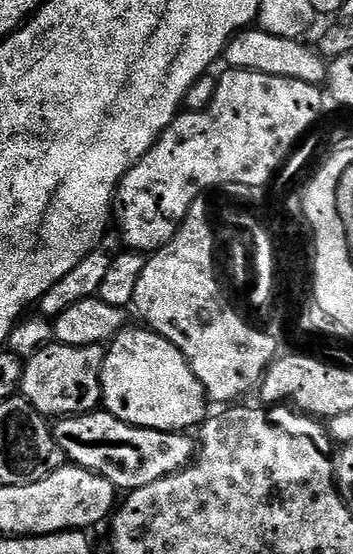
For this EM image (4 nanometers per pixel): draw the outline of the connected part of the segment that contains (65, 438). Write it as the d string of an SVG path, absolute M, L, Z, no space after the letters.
M98 408L92 414L71 414L67 418L56 419L51 429L55 444L59 444L62 455L72 465L82 466L111 480L111 484L121 492L138 490L147 484L155 484L155 480L163 480L171 476L177 470L184 470L193 461L199 449L198 443L194 439L192 442L188 433L132 426L111 416L104 408Z

